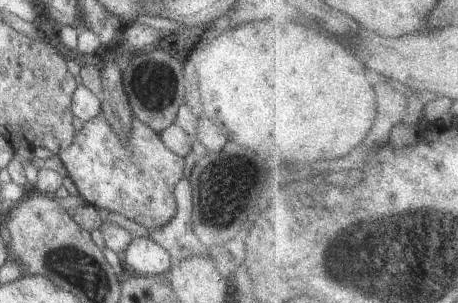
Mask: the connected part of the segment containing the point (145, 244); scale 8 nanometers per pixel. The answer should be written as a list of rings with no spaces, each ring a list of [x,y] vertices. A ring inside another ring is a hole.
[[[146,233],[133,237],[121,258],[128,269],[148,276],[167,276],[173,262],[171,254]]]

